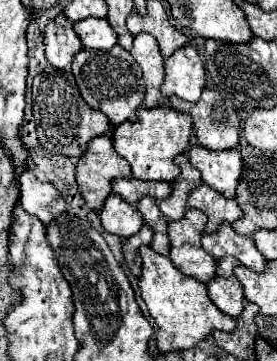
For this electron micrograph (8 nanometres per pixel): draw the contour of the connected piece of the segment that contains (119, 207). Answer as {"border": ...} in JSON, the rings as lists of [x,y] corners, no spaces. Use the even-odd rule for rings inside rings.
{"border":[[[112,193],[106,199],[106,203],[100,211],[100,221],[102,221],[102,227],[108,233],[124,237],[124,239],[136,235],[136,231],[140,231],[142,225],[144,225],[144,219],[142,219],[140,211],[134,205],[126,203],[116,193]]]}

